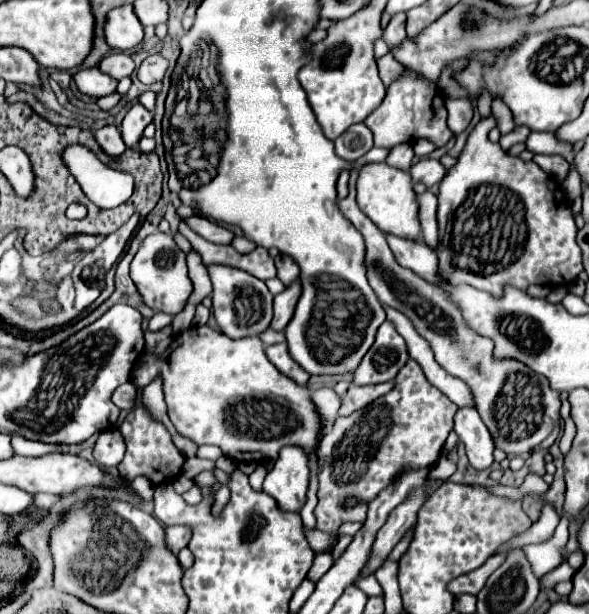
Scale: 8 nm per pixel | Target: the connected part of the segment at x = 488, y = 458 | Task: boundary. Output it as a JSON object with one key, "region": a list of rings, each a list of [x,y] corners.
{"region":[[[459,409],[455,415],[455,433],[459,435],[459,441],[465,443],[467,457],[473,469],[485,471],[489,469],[495,459],[493,459],[493,439],[491,433],[487,431],[485,423],[481,421],[479,413],[475,409]]]}

